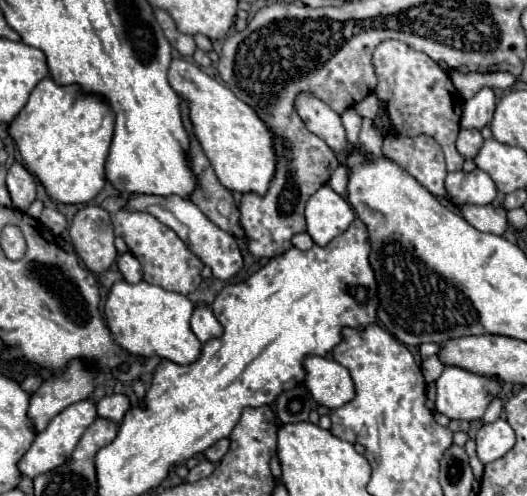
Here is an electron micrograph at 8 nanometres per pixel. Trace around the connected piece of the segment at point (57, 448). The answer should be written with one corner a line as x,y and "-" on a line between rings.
91,400
75,402
75,404
67,406
61,414
57,414
57,416
49,422
49,426
47,426
43,432
37,434
37,438
35,438
33,444
31,444
31,448
29,448
29,450
23,454
23,458
19,460
19,470
23,472
23,476
35,478
35,476
45,474
45,472
49,472
49,470
53,470
53,468
63,466
63,464
71,458
71,454
73,454
79,438
81,438
83,432
93,424
95,418
97,418
97,408
95,408
95,404
93,404

